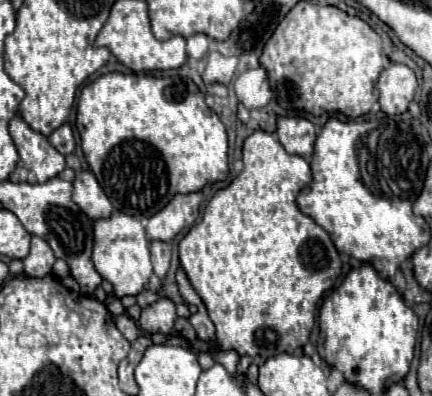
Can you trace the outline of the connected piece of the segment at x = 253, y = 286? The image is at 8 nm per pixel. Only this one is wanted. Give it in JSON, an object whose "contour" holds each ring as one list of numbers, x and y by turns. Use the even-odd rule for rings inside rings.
{"contour":[[255,131,243,143,243,165,245,169,237,179,213,195,205,207,203,219,181,239,181,269,215,323,215,345,219,351,233,349,239,355,259,355,263,359,281,353,299,353,309,341,319,299,341,275,341,259,325,229,303,215,295,203,301,187,311,181,311,169,303,157,289,155,275,135]]}

